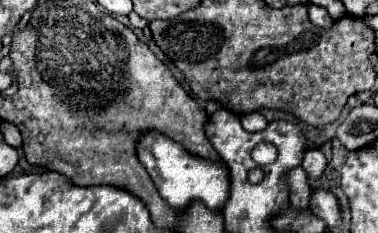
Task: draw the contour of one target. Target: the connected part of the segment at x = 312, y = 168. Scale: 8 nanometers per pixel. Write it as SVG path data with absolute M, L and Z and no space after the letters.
M315 148L315 150L309 150L309 152L305 154L301 166L303 166L307 178L321 178L323 172L325 172L325 168L327 168L327 158L323 156L321 150Z

